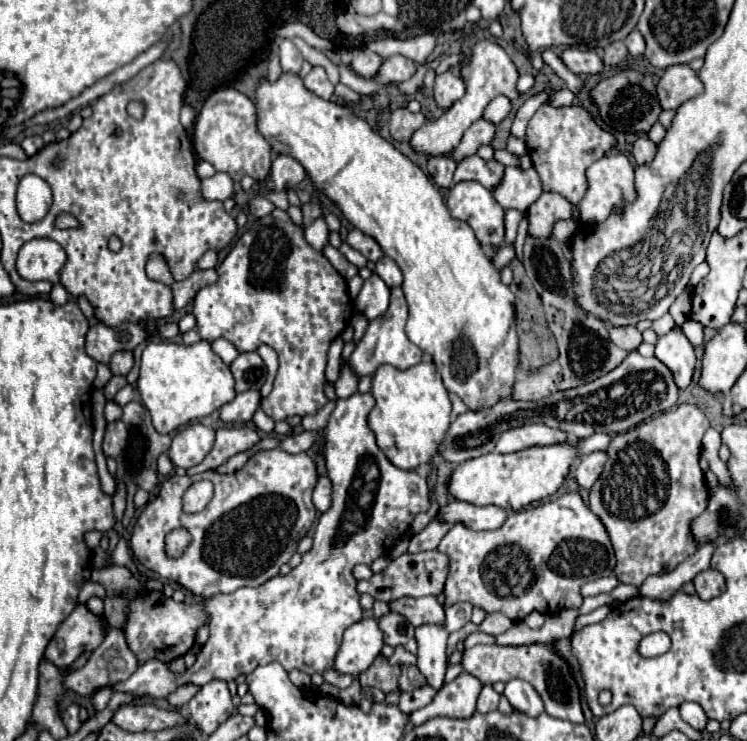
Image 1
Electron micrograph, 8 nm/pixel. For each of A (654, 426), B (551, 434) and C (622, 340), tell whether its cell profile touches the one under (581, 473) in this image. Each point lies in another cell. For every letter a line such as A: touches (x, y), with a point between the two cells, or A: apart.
A: touches (601, 471)
B: apart
C: apart

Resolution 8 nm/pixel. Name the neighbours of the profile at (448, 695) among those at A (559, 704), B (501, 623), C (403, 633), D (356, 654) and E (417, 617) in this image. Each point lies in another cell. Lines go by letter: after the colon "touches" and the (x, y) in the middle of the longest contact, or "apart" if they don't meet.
A: touches (475, 676)
B: apart
C: apart
D: apart
E: apart

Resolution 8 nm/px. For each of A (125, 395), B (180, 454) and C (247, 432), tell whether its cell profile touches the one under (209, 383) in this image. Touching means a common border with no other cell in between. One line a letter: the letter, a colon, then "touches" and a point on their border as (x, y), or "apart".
A: touches (136, 390)
B: touches (191, 421)
C: apart

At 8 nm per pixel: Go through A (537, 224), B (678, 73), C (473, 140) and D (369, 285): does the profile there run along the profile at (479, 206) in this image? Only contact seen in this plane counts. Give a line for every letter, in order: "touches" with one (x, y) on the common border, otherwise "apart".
A: apart
B: apart
C: apart
D: apart

